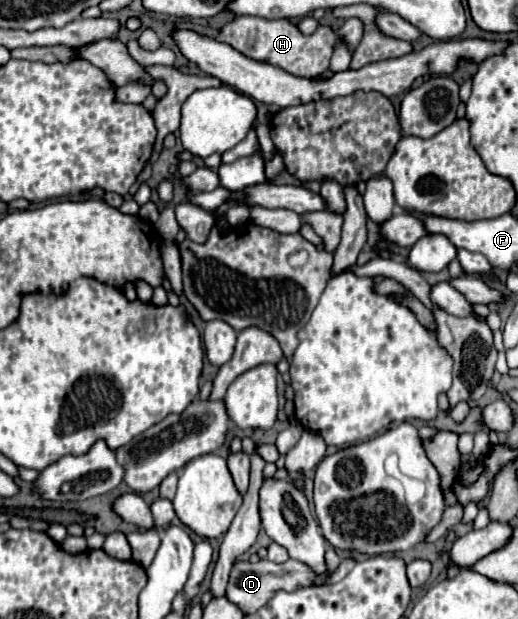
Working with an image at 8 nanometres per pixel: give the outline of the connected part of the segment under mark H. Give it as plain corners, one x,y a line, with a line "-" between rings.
235,17
231,23
227,23
221,29
217,39
231,45
233,49
237,49
239,53
243,53
249,59
281,67
293,75
315,77
329,69
335,33
331,27
321,25
321,27
317,27
317,31
313,35
303,35
299,31
299,27
295,23
291,23
289,19
267,21
267,19
259,19
259,17

